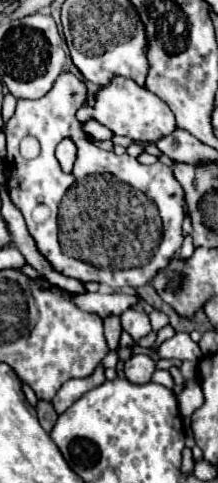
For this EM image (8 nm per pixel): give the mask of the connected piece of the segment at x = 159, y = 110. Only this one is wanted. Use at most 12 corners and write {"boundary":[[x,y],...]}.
{"boundary":[[127,77],[99,87],[91,117],[143,145],[177,127],[155,93]]}

